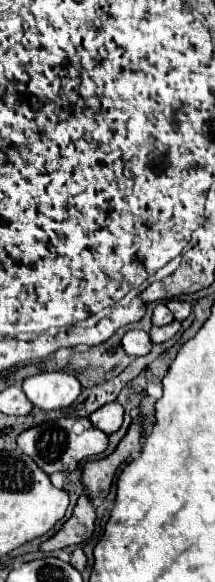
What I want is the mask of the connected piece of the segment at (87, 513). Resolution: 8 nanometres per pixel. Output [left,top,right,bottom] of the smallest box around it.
[40,495,96,553]

